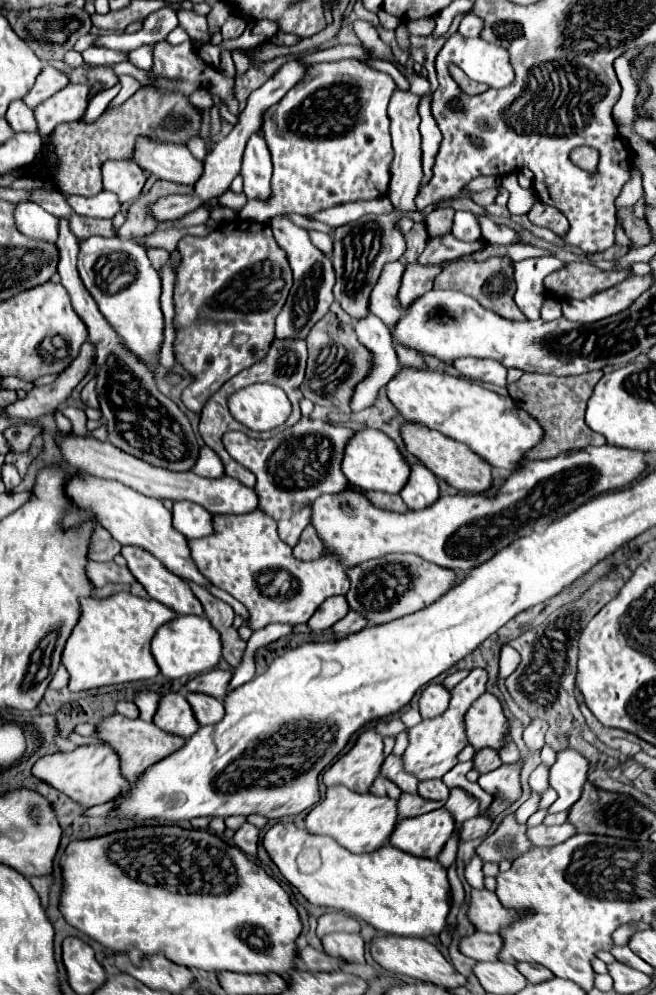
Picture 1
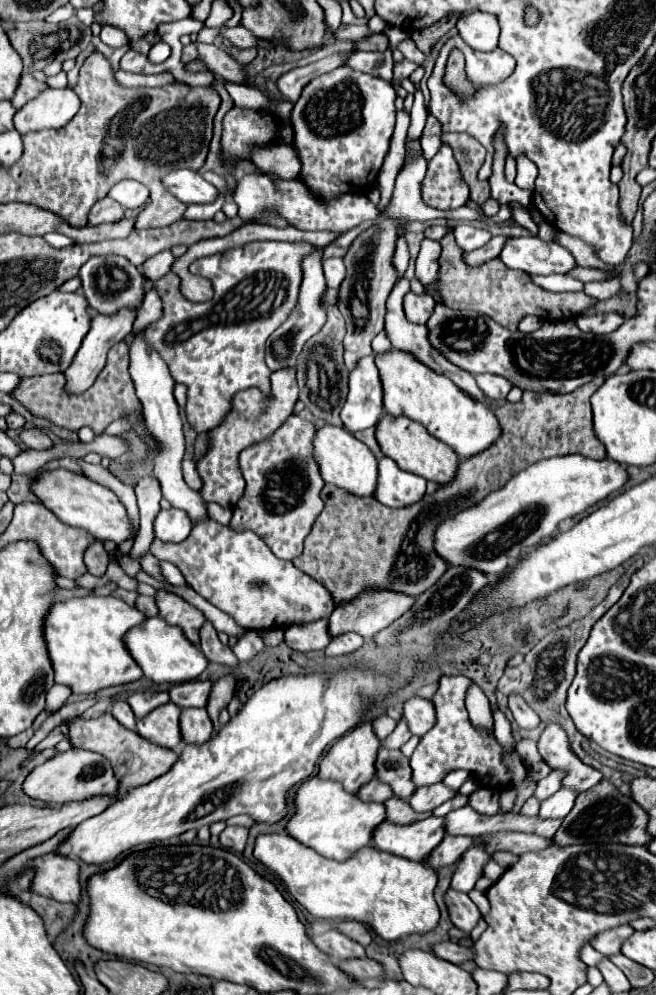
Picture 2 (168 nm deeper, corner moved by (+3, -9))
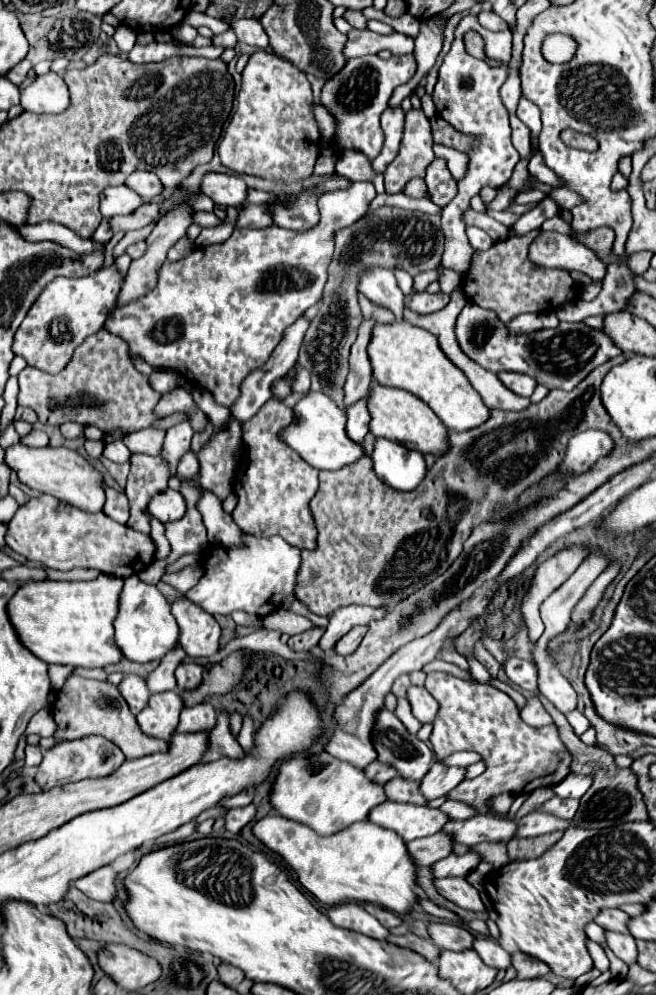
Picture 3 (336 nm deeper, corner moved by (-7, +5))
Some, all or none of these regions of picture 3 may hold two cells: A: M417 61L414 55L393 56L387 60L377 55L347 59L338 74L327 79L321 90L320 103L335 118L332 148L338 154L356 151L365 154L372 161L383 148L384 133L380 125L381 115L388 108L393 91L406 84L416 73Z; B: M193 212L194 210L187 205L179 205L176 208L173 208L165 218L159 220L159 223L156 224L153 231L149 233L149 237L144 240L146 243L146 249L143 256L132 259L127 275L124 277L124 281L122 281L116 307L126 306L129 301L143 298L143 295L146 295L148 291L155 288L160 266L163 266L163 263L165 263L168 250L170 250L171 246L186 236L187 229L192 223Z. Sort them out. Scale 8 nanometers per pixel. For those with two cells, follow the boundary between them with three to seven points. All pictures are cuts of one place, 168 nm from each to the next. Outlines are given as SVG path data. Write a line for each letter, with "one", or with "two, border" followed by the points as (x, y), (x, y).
A: one
B: one

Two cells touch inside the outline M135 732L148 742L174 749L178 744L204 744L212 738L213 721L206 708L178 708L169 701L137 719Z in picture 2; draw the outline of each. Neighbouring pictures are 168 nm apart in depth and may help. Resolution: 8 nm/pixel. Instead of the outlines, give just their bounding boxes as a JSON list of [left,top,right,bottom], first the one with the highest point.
[[135,701,182,749],[180,708,213,744]]

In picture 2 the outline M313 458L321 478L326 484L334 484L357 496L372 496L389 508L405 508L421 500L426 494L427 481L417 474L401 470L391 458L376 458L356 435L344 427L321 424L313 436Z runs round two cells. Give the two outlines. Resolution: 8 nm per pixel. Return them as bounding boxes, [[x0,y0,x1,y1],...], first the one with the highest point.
[[312,423,378,496],[372,457,426,508]]

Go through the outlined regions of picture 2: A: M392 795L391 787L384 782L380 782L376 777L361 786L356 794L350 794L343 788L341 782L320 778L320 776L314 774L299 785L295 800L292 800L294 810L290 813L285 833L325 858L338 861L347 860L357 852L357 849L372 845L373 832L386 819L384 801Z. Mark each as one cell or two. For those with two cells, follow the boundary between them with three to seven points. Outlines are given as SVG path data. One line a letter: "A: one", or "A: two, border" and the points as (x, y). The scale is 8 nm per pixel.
A: two, border (355, 795), (365, 801), (383, 803)

